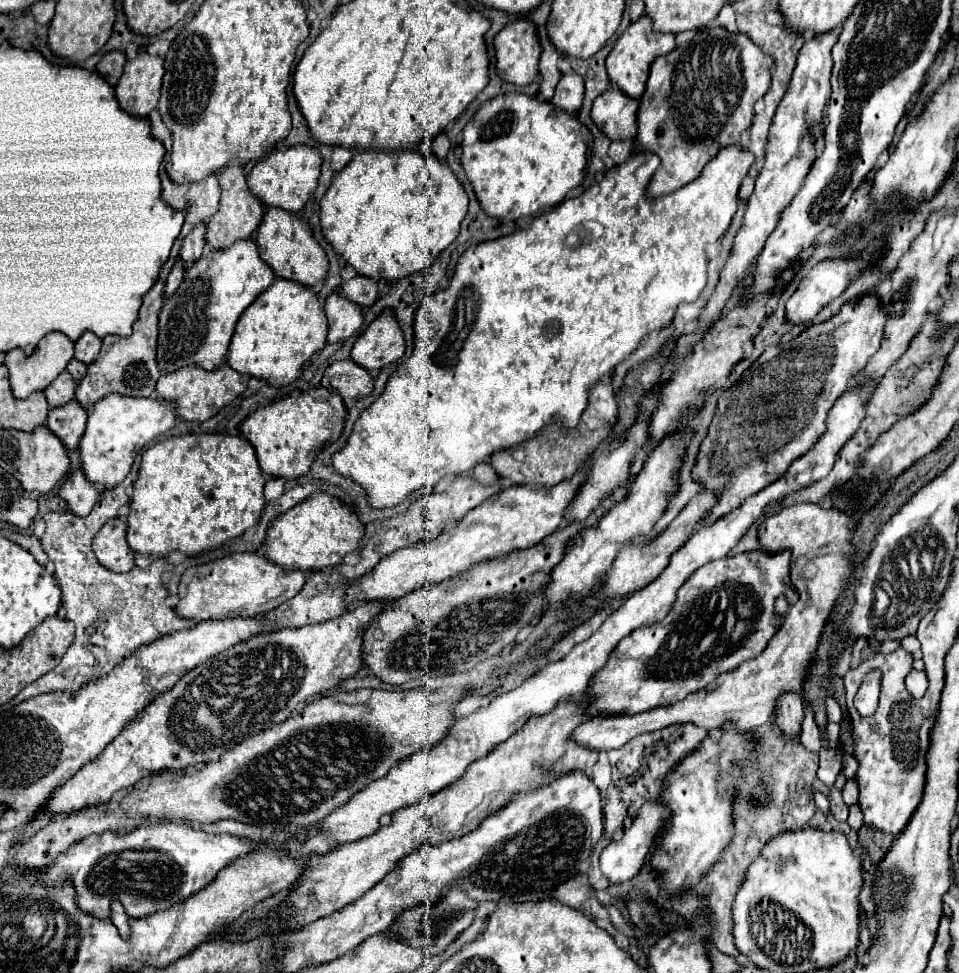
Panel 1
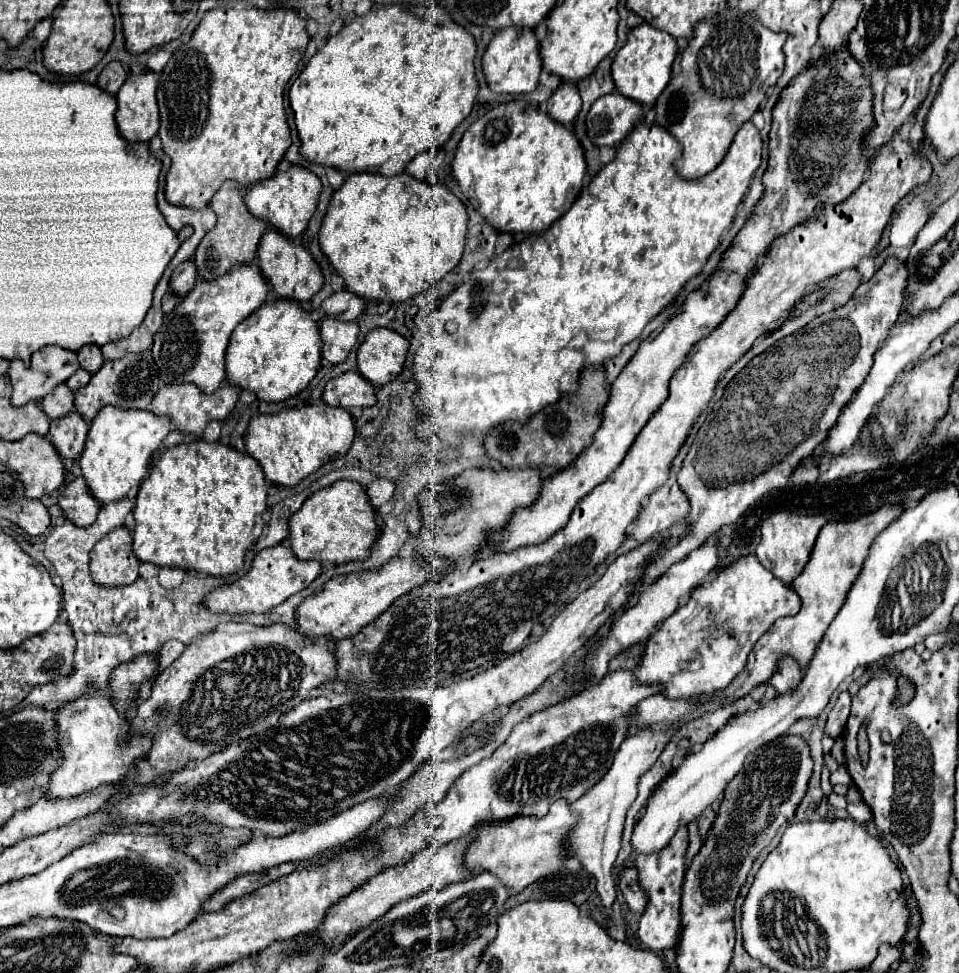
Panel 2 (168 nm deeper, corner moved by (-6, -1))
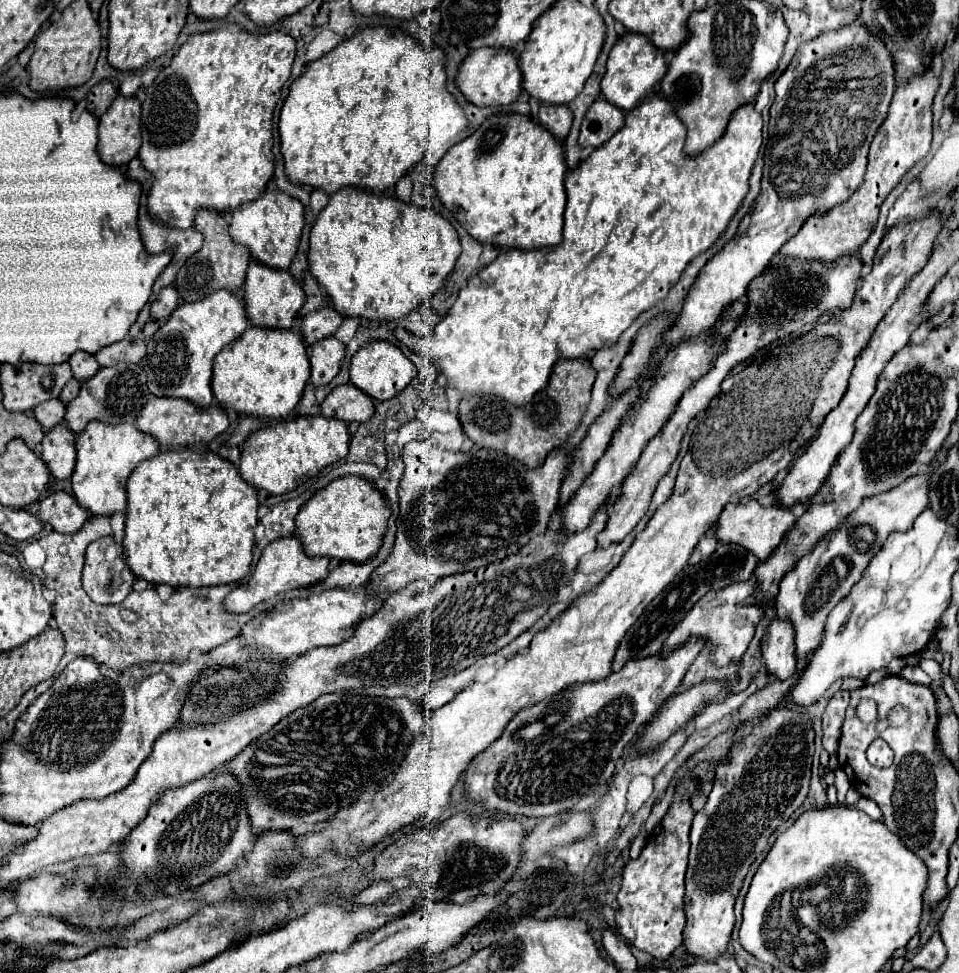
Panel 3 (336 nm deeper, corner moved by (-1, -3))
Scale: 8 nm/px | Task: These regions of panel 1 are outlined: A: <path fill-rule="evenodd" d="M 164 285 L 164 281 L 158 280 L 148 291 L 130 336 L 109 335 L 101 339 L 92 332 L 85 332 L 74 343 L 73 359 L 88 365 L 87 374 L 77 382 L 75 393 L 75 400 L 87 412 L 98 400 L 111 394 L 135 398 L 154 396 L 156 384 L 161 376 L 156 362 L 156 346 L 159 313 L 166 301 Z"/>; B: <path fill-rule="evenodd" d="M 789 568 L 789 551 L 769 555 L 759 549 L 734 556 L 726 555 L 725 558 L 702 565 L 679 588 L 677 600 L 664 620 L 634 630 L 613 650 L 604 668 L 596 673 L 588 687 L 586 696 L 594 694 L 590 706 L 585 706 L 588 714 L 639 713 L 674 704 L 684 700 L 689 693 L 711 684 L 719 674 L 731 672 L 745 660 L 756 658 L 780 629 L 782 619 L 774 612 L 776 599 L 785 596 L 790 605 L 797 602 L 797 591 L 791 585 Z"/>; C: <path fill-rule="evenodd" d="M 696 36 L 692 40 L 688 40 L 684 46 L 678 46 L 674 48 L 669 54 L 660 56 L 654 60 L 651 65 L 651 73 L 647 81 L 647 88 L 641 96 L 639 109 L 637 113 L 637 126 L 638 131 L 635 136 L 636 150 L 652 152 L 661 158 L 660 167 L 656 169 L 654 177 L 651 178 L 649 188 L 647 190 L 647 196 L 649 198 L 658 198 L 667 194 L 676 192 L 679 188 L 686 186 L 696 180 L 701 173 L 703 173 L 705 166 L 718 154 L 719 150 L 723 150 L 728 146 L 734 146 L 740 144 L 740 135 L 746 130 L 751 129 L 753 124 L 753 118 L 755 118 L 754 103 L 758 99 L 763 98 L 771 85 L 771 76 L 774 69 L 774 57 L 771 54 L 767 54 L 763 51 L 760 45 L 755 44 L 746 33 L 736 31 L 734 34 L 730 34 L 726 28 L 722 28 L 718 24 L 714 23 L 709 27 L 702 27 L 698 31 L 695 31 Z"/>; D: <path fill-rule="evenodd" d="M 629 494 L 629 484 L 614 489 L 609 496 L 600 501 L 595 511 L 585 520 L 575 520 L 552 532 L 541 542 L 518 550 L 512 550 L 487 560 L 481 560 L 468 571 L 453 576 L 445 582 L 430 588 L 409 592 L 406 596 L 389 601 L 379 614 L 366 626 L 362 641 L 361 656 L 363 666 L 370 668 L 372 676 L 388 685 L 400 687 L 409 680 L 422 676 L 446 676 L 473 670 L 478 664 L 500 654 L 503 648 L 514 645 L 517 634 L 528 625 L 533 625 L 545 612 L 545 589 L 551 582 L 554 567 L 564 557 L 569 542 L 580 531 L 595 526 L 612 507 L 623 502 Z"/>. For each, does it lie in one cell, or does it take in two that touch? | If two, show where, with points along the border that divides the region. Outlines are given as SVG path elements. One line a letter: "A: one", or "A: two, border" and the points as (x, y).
A: two, border (102, 339), (97, 358), (88, 365)
B: one
C: one
D: one

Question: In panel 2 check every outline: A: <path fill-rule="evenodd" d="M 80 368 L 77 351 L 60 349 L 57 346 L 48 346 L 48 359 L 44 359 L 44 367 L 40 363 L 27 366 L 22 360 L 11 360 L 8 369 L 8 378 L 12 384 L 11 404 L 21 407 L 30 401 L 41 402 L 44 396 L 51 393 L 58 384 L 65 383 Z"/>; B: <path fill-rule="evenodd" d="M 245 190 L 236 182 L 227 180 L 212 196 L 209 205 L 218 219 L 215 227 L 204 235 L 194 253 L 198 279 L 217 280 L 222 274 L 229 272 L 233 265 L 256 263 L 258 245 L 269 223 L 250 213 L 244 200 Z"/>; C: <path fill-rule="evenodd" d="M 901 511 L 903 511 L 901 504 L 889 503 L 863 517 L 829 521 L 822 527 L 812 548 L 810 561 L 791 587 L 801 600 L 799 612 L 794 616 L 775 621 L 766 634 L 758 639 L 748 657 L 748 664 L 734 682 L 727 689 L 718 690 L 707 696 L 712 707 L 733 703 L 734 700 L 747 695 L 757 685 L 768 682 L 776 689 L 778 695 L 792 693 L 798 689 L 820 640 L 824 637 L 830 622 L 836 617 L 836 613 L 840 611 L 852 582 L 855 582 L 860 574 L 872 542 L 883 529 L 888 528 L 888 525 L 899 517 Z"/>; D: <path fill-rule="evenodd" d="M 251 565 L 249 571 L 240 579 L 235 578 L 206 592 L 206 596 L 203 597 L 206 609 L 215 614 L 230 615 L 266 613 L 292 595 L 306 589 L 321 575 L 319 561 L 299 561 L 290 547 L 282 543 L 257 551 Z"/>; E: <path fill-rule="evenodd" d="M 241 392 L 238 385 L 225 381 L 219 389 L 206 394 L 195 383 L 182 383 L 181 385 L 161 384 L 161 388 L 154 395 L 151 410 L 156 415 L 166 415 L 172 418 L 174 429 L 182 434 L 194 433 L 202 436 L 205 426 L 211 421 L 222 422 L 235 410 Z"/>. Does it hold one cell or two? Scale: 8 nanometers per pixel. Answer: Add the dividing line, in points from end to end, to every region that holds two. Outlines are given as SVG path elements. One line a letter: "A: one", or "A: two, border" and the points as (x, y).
A: one
B: one
C: two, border (803, 674), (793, 660), (786, 656), (777, 665), (776, 670), (769, 678), (769, 682)
D: one
E: one

